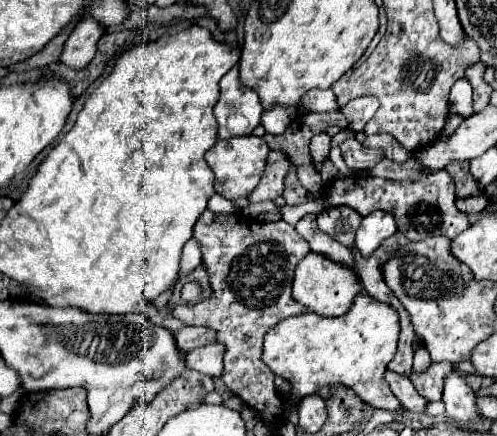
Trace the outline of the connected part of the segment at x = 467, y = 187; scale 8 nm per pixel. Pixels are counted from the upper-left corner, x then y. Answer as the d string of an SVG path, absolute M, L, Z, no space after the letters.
M454 161L454 163L446 165L446 171L448 171L450 177L454 179L454 185L456 185L456 197L458 197L458 199L472 197L472 195L480 193L478 183L474 181L474 177L472 177L470 167L468 167L466 161Z

